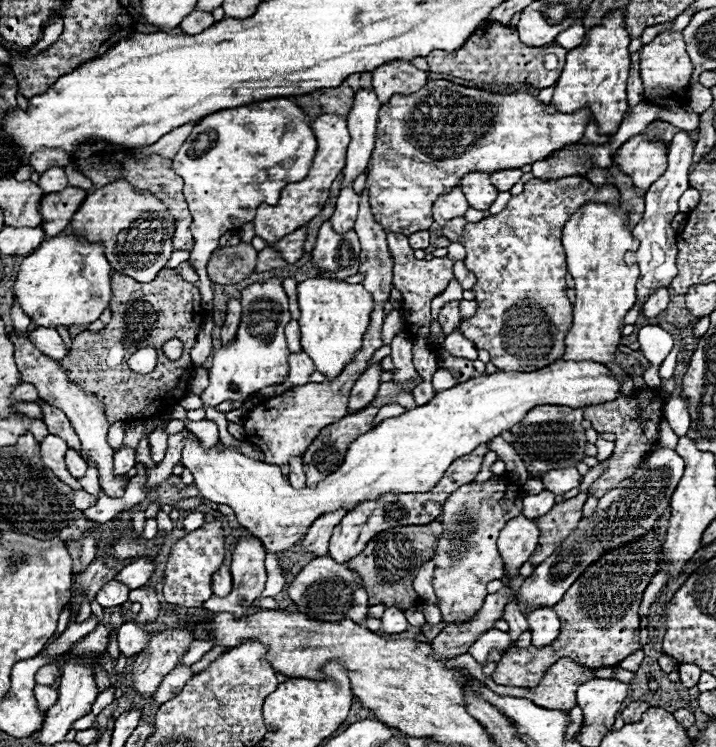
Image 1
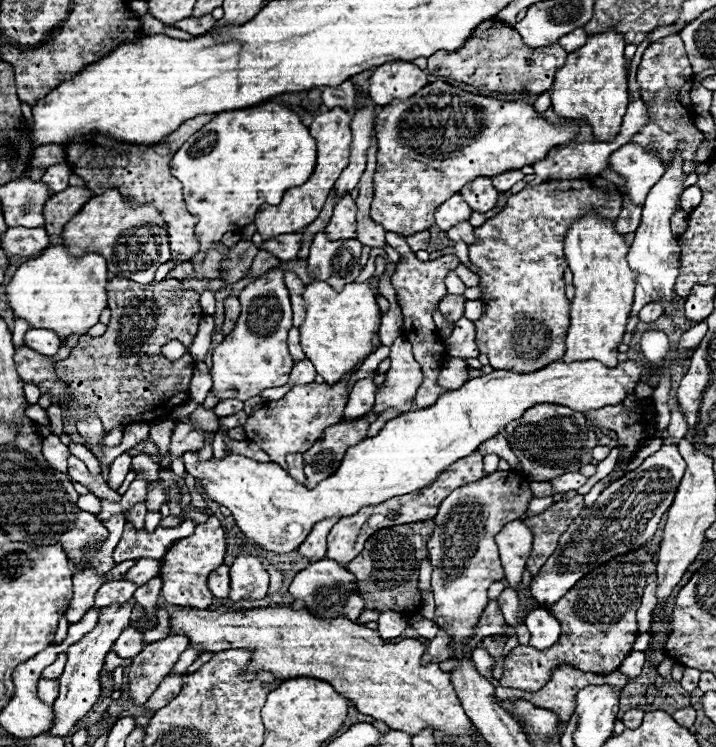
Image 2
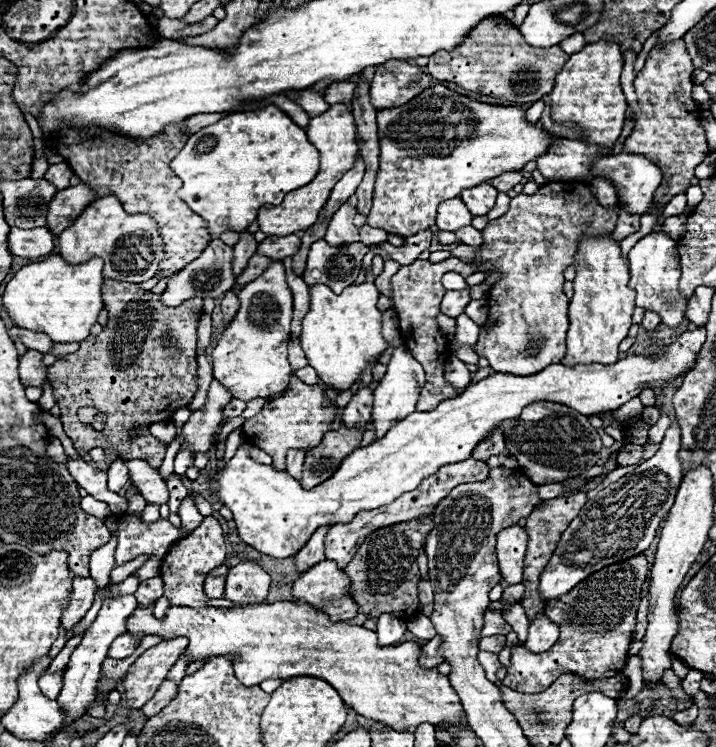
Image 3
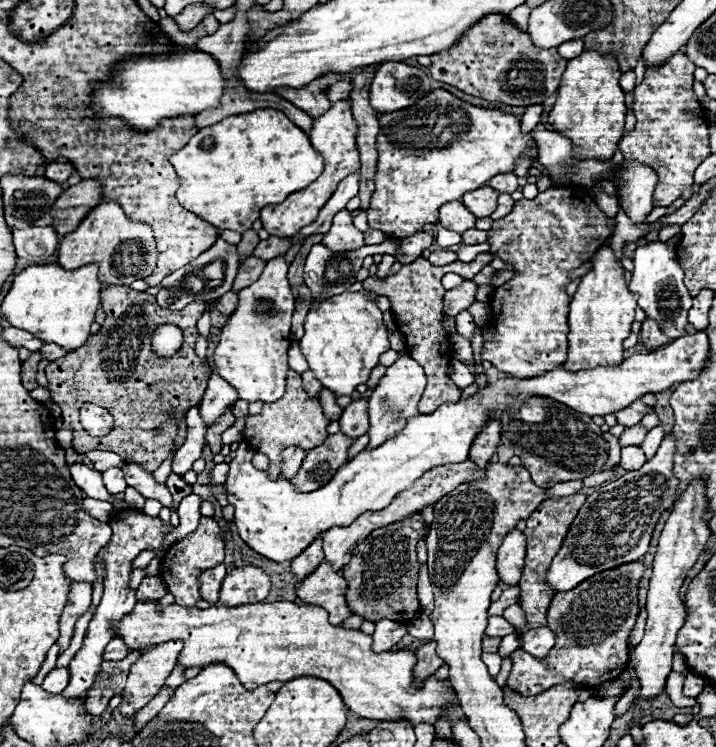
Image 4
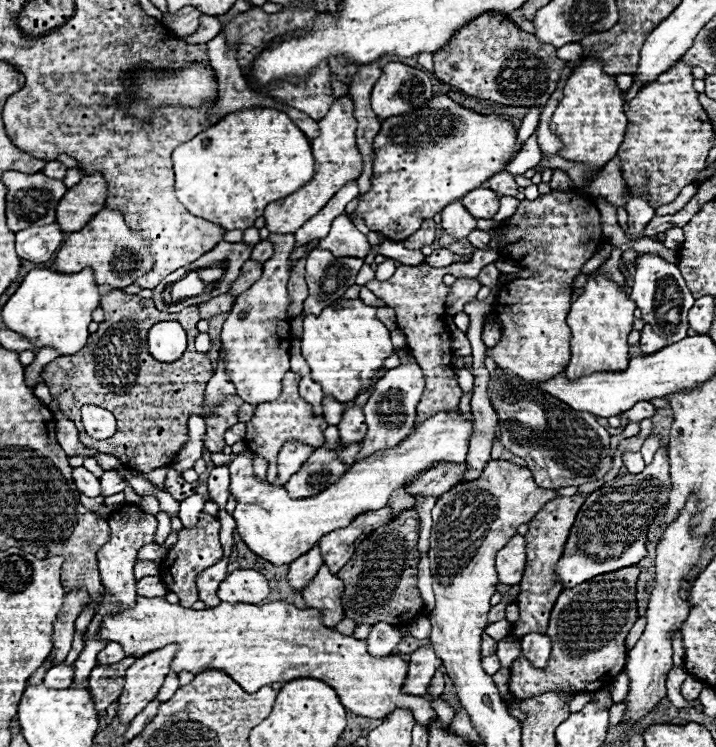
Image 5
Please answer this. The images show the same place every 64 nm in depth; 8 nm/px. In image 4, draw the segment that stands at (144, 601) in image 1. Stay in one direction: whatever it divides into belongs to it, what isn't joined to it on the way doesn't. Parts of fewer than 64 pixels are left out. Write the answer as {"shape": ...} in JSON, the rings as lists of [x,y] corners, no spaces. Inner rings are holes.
{"shape":[[[146,576],[136,590],[138,600],[160,600],[166,594],[168,594],[168,590],[166,590],[164,582],[160,580],[160,576]]]}

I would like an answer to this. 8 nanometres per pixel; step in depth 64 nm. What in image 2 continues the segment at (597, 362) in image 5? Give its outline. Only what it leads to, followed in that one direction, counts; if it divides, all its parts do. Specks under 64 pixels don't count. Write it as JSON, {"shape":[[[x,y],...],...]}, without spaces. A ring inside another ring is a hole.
{"shape":[[[586,214],[576,220],[566,234],[566,260],[574,274],[576,294],[570,302],[570,328],[566,336],[566,354],[563,362],[597,360],[606,366],[618,364],[616,354],[624,338],[626,324],[634,302],[634,278],[636,274],[626,262],[628,246],[624,236],[614,230],[610,220],[602,220],[598,214]]]}

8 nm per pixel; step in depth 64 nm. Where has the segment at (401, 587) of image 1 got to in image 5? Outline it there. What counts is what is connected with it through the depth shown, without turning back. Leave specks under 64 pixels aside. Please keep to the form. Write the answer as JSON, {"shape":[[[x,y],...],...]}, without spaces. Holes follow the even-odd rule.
{"shape":[[[404,510],[398,518],[376,528],[364,542],[358,544],[352,560],[336,574],[344,582],[344,618],[352,618],[356,624],[372,626],[384,620],[388,624],[400,626],[412,622],[420,614],[424,600],[416,582],[420,560],[420,552],[416,548],[418,534],[418,514],[414,510]]]}

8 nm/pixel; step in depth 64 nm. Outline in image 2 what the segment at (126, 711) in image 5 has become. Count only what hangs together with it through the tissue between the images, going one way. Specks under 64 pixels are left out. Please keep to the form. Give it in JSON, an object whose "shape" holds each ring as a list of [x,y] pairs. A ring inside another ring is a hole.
{"shape":[[[170,634],[164,640],[148,644],[132,662],[128,670],[130,700],[142,706],[152,692],[156,692],[160,680],[170,674],[180,654],[188,648],[190,640],[184,634]]]}

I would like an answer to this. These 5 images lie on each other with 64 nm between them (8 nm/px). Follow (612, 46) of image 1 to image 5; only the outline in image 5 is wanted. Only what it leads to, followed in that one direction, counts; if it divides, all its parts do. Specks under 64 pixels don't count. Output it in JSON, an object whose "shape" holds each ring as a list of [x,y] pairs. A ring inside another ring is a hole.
{"shape":[[[582,60],[582,64],[572,72],[564,86],[564,98],[560,100],[550,128],[562,140],[560,156],[570,162],[586,164],[590,170],[600,170],[606,162],[610,162],[622,140],[626,130],[624,116],[624,100],[622,90],[616,88],[614,76],[602,72],[602,64],[596,60]]]}

